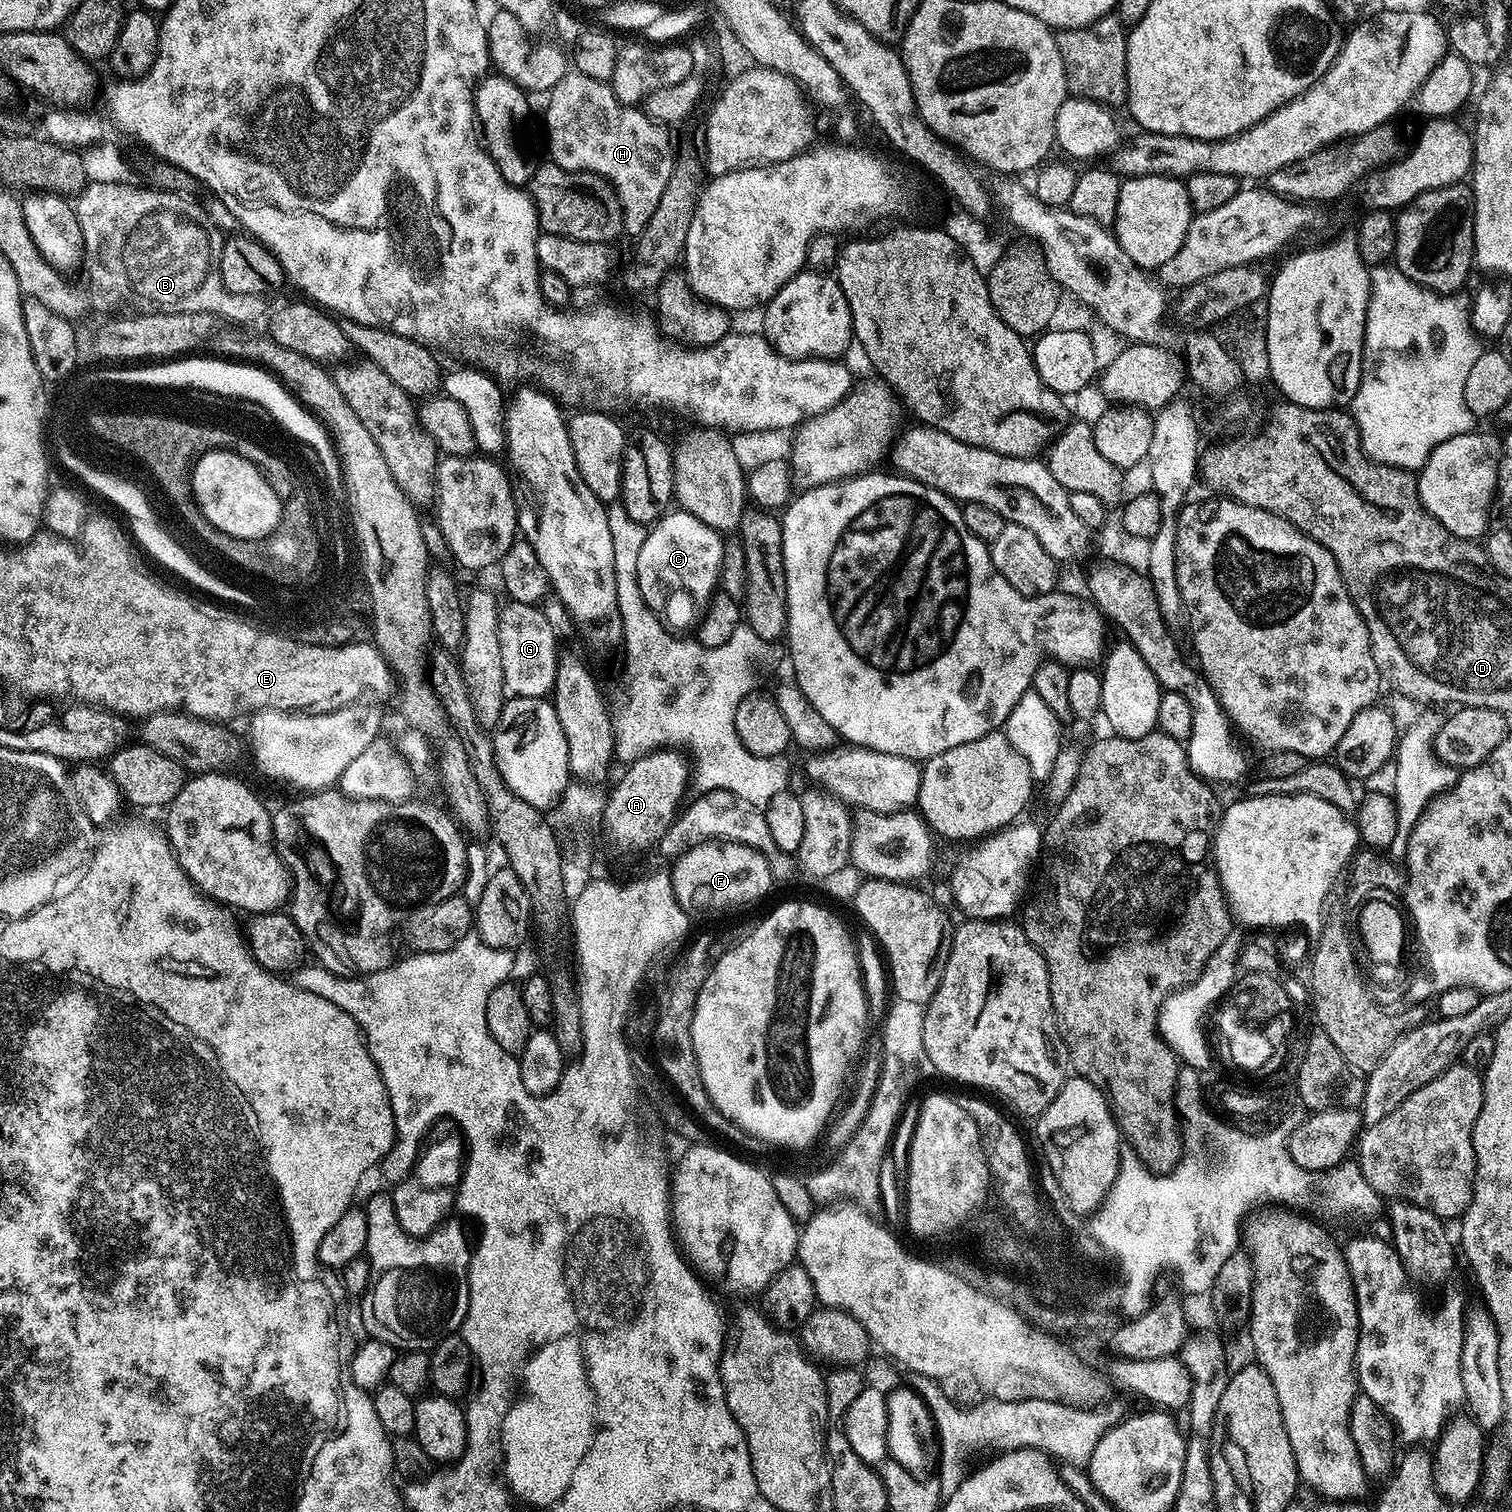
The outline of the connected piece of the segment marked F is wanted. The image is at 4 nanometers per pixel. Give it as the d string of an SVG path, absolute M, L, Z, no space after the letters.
M729 840L709 842L692 848L673 864L676 865L670 868L670 875L674 886L674 898L678 898L678 906L682 906L682 910L689 914L708 912L711 908L736 908L739 904L752 904L755 900L762 899L771 890L772 879L774 879L768 860L758 850Z

